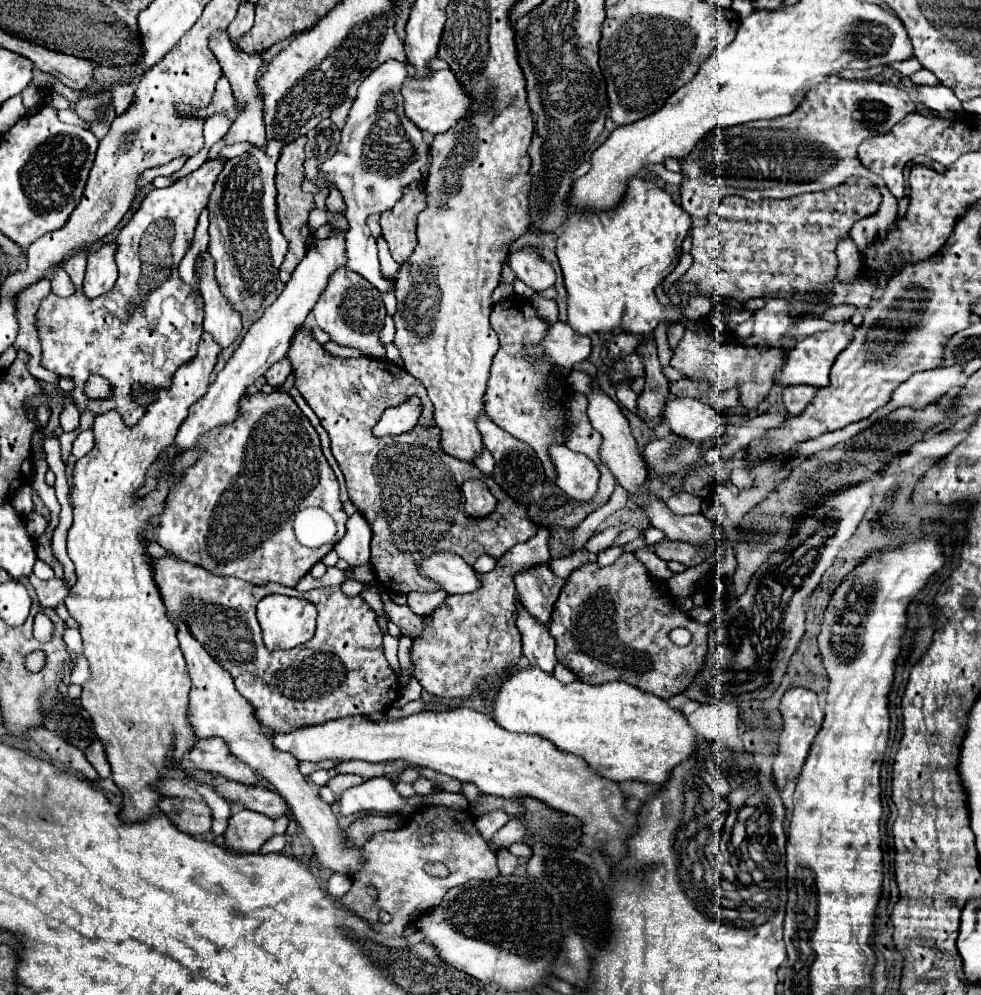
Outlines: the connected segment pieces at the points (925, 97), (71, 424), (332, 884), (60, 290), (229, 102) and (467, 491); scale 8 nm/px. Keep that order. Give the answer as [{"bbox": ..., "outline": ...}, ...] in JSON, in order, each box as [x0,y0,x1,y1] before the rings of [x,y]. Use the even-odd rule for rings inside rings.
[{"bbox":[919,85,963,117],"outline":[[[937,85],[937,87],[921,87],[919,91],[919,101],[929,107],[931,111],[937,111],[943,117],[951,117],[951,115],[961,115],[963,107],[961,101],[955,97],[953,89],[947,89],[945,85]]]},{"bbox":[59,405,79,431],"outline":[[[65,405],[61,415],[59,415],[59,419],[61,419],[61,429],[63,431],[73,431],[79,425],[79,411],[77,411],[77,407],[75,405]]]},{"bbox":[327,873,351,897],"outline":[[[333,873],[327,881],[327,891],[333,897],[343,897],[349,891],[349,887],[351,887],[351,879],[341,873]]]},{"bbox":[51,267,75,297],"outline":[[[57,267],[55,275],[51,277],[51,287],[53,287],[53,295],[57,295],[57,297],[69,297],[75,291],[69,275],[61,267]]]},{"bbox":[177,77,235,119],"outline":[[[221,77],[219,87],[215,89],[215,97],[213,97],[213,101],[211,101],[211,105],[209,105],[207,109],[203,109],[203,111],[193,111],[193,109],[187,109],[185,105],[179,105],[177,111],[179,111],[181,115],[191,113],[191,115],[205,117],[205,119],[207,119],[209,115],[213,115],[213,113],[225,111],[231,119],[235,119],[235,99],[233,99],[233,91],[231,91],[231,85],[229,85],[227,77]]]},{"bbox":[463,481,495,517],"outline":[[[469,481],[463,485],[465,513],[471,517],[489,515],[495,509],[495,497],[489,493],[483,481]]]}]

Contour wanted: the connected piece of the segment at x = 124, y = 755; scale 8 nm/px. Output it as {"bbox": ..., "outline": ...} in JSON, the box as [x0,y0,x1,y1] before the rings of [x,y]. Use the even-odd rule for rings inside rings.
{"bbox":[65,333,221,823],"outline":[[[203,333],[197,355],[175,371],[171,387],[153,391],[153,401],[147,405],[137,425],[127,427],[115,411],[107,411],[95,419],[95,447],[73,467],[71,505],[75,521],[69,529],[67,551],[71,561],[75,563],[77,583],[65,599],[65,605],[71,617],[77,619],[81,625],[79,631],[83,637],[83,651],[91,669],[91,677],[83,685],[81,703],[93,719],[97,737],[105,745],[107,761],[113,771],[111,779],[121,789],[121,823],[139,823],[143,819],[149,819],[151,815],[157,815],[159,801],[163,799],[163,795],[159,795],[153,785],[161,781],[163,771],[169,769],[167,757],[173,753],[173,761],[179,765],[197,743],[187,711],[191,679],[183,661],[183,653],[179,649],[177,627],[169,619],[159,587],[155,585],[155,569],[151,567],[151,557],[145,545],[145,531],[149,529],[149,525],[153,525],[153,521],[163,515],[163,503],[169,493],[169,483],[159,481],[155,491],[143,497],[139,497],[137,491],[143,487],[147,469],[159,459],[159,455],[167,447],[173,445],[175,433],[187,417],[189,407],[205,395],[209,387],[209,375],[217,363],[219,353],[221,347],[213,341],[209,333]]]}

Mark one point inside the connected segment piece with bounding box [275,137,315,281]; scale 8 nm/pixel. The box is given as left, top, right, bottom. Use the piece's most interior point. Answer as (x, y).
(293, 205)

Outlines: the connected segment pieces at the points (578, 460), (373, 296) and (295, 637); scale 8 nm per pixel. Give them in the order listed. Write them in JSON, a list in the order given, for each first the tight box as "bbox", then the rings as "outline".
[{"bbox":[549,445,599,501],"outline":[[[565,445],[551,447],[549,455],[557,471],[557,487],[575,501],[591,501],[599,483],[599,471],[595,463],[587,455],[569,451]]]},{"bbox":[313,267,385,359],"outline":[[[347,267],[335,271],[327,283],[327,289],[313,307],[313,315],[317,325],[329,333],[333,343],[353,347],[361,351],[363,357],[385,359],[385,347],[379,341],[379,331],[385,323],[385,305],[381,301],[381,293],[373,285],[367,285],[367,281],[363,281],[357,273],[351,273]]]},{"bbox":[257,595,317,651],"outline":[[[267,595],[257,603],[257,619],[263,629],[263,641],[269,651],[291,649],[295,645],[303,645],[315,633],[317,609],[305,599],[285,597],[285,595]]]}]

